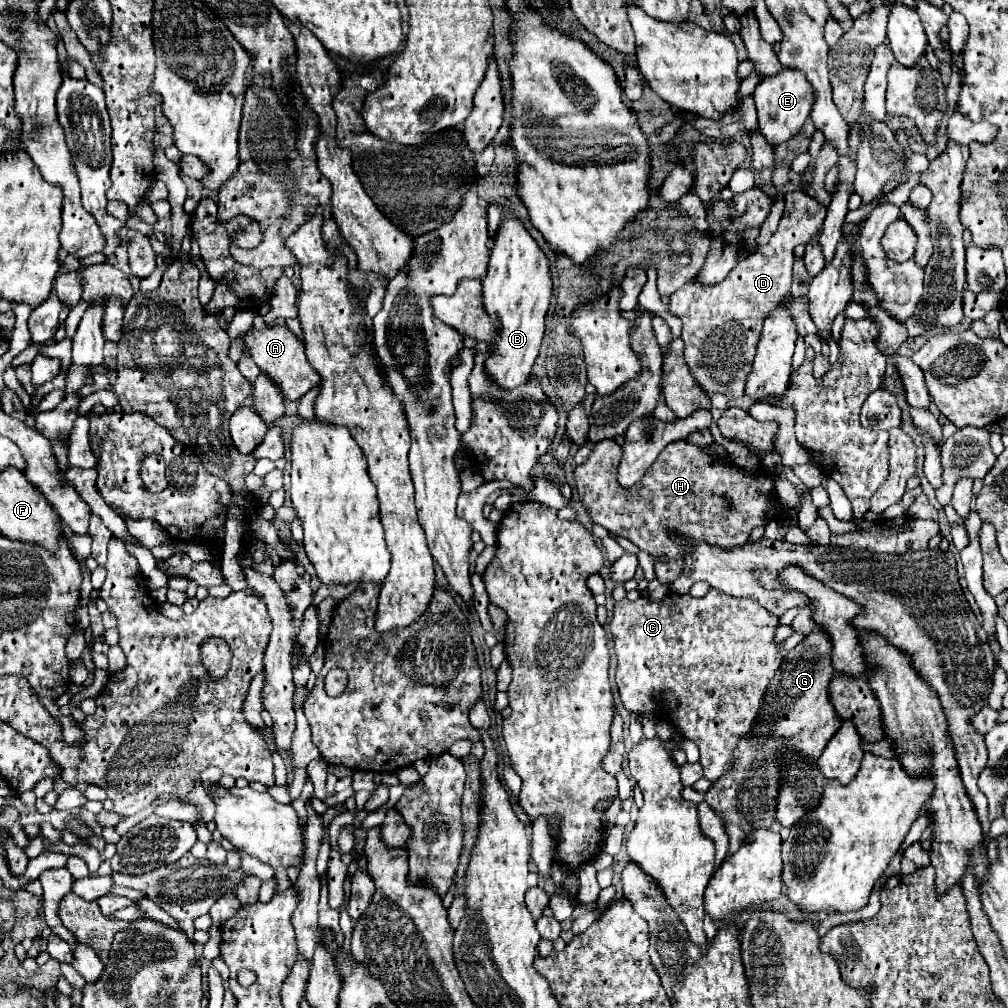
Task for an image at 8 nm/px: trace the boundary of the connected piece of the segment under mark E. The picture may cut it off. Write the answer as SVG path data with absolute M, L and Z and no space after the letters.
M782 70L776 76L766 76L754 90L754 100L758 108L758 126L768 144L778 146L788 142L794 134L800 132L804 120L812 108L812 86L804 82L804 74L796 74L796 70Z

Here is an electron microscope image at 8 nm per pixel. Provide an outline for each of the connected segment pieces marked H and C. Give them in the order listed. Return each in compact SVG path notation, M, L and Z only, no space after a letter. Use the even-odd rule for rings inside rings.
M614 440L594 444L590 458L576 468L580 502L590 512L592 522L628 538L640 550L648 552L654 558L654 570L660 582L674 582L678 578L680 562L684 560L684 538L692 538L692 542L704 538L704 542L732 548L744 544L752 528L768 524L764 514L774 490L764 490L762 480L772 480L774 474L764 468L760 474L746 472L730 460L716 460L704 454L702 448L690 442L672 442L660 452L644 478L624 490L616 486L618 462L620 446ZM724 496L732 500L732 508L728 508ZM670 530L676 530L680 538L672 538Z
M710 590L704 598L692 598L688 594L676 594L676 592L668 592L662 600L650 600L640 596L636 602L614 602L614 614L610 620L610 632L614 636L614 652L618 658L618 670L616 670L616 684L620 690L620 700L622 706L628 712L638 712L638 714L646 714L646 712L656 712L660 716L660 702L664 712L668 714L668 720L672 722L672 726L676 728L676 732L688 740L692 740L698 750L700 750L700 764L704 766L704 776L714 782L716 778L720 778L720 774L724 774L724 770L728 770L728 766L732 766L732 750L736 746L736 742L740 742L740 738L746 738L748 734L752 734L752 722L756 720L756 708L760 708L762 702L762 690L770 684L770 680L774 678L776 670L780 668L782 656L778 652L780 644L774 642L774 632L778 628L778 618L772 618L772 614L768 614L768 610L764 610L756 600L752 598L732 598L726 594L720 594L718 590Z

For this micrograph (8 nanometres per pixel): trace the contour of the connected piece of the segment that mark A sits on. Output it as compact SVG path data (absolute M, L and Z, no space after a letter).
M272 326L272 328L264 328L264 330L248 330L244 340L232 340L230 346L230 360L232 362L240 362L240 358L248 354L256 366L260 368L260 372L264 372L266 376L270 376L274 380L274 384L280 388L284 400L300 400L310 388L316 388L320 384L320 376L316 374L316 370L308 364L306 354L304 354L304 344L286 328L286 326Z

